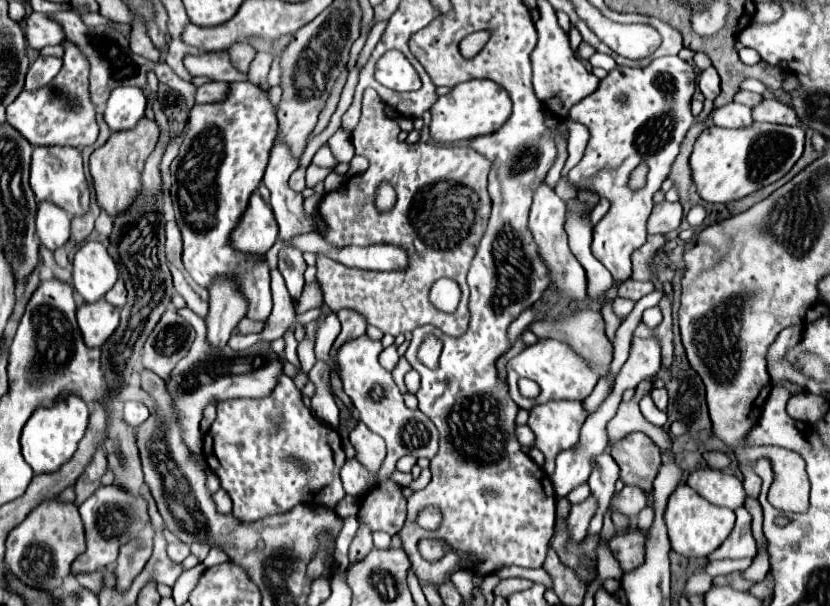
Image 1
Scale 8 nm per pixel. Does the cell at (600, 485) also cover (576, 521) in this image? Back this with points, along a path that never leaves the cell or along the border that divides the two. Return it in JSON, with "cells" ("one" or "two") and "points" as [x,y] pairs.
{"cells":"two","points":[[586,537],[587,528],[589,527],[589,524],[591,523],[591,518],[593,518],[593,516],[595,515],[597,509],[596,500],[591,495]]}

